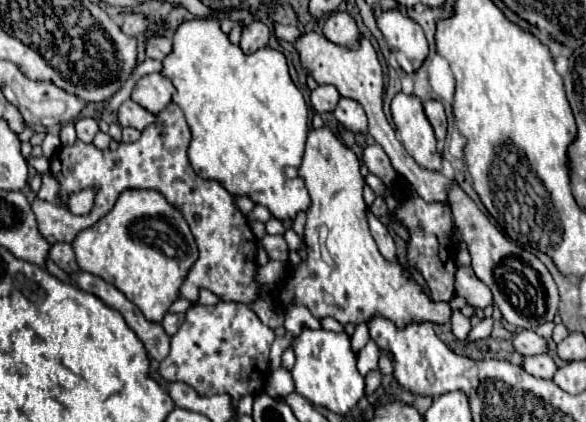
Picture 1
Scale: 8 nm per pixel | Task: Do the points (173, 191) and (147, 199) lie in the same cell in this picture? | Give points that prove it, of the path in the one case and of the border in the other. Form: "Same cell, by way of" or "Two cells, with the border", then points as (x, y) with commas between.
Two cells, with the border (98, 222), (102, 217), (111, 212), (119, 196), (125, 190), (157, 190), (175, 208), (181, 211), (195, 237), (195, 242)

